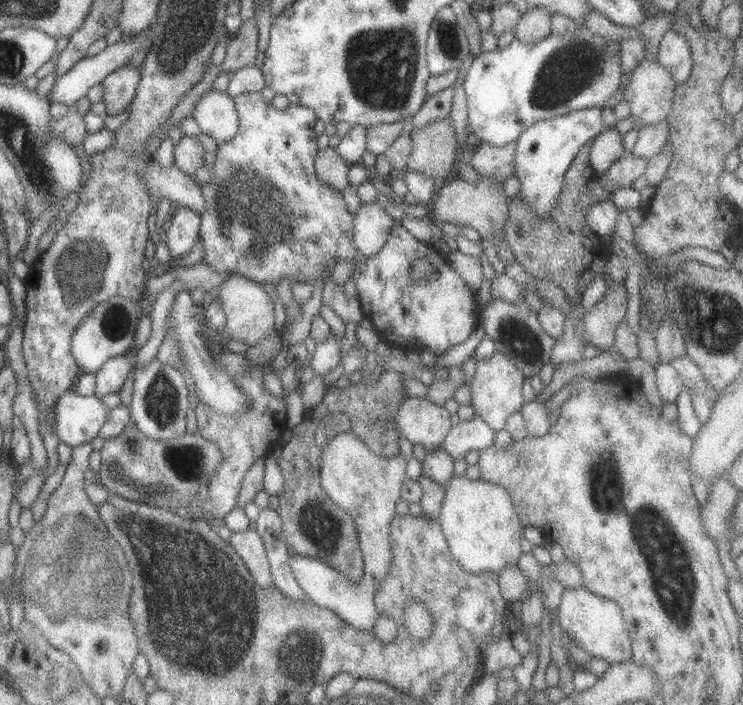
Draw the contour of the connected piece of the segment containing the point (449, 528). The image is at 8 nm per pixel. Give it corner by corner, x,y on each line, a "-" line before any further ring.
454,475
445,484
436,522
449,554
466,574
497,576
502,568
517,567
517,559
522,553
519,543
524,528
503,487

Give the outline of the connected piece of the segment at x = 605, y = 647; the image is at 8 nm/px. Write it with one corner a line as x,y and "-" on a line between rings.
582,587
565,589
555,610
562,632
570,636
589,656
609,665
622,663
630,658
629,635
619,607
611,600
595,596

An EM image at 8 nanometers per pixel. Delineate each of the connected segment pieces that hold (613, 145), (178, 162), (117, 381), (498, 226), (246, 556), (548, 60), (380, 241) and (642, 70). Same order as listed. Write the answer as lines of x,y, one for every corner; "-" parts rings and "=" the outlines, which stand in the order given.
604,127
601,133
594,136
589,145
588,163
596,176
605,172
610,167
610,164
613,164
620,156
624,155
622,135
615,129
610,130
=
185,136
173,147
173,164
183,174
194,178
193,172
200,166
208,166
209,157
195,136
=
123,355
107,359
97,372
94,372
93,396
98,399
106,394
117,393
132,368
=
484,176
473,183
463,179
454,180
450,177
438,189
428,205
428,217
439,222
447,222
458,228
469,226
478,232
480,240
486,240
494,245
497,257
503,266
513,262
515,257
503,238
503,223
509,218
508,205
510,200
502,193
501,182
492,182
=
251,526
245,532
231,533
228,544
242,560
254,585
259,589
267,589
272,586
263,543
=
584,23
571,24
565,35
549,34
545,39
527,45
514,39
503,49
485,52
473,58
462,81
467,101
467,126
473,136
489,146
505,146
519,136
527,126
539,120
566,114
580,108
599,107
615,95
621,80
620,41
609,41
593,35
=
374,200
369,204
361,203
352,216
352,247
363,257
374,256
385,244
393,226
393,218
=
644,60
626,77
620,95
634,121
653,126
666,120
674,88
670,74
662,66

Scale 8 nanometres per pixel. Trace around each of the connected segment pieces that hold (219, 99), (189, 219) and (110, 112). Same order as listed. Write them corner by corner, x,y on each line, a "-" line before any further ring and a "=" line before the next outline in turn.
205,90
197,99
190,113
198,130
212,138
216,144
223,144
231,140
237,132
237,116
234,110
233,99
226,92
=
179,205
172,207
170,217
163,240
174,261
189,253
193,244
198,240
200,216
=
128,66
119,67
105,76
100,82
105,116
115,116
128,109
135,96
138,80
138,69

